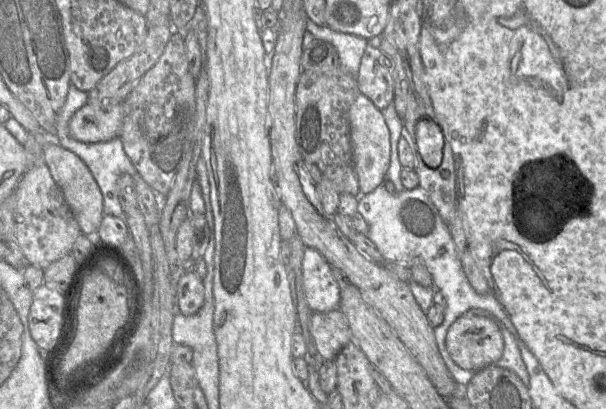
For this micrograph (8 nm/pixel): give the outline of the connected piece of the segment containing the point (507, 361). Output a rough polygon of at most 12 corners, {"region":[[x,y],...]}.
{"region":[[469,309],[462,316],[488,318],[504,339],[494,365],[515,372],[528,388],[530,376],[513,335],[490,312]]}

